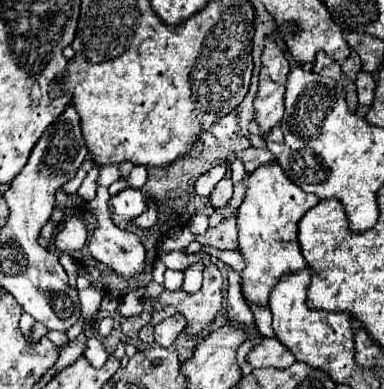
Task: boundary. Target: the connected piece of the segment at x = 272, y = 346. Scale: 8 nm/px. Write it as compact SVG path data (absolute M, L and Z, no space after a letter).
M262 337L258 345L250 349L246 355L246 361L256 369L256 367L276 367L276 369L286 369L290 367L296 359L294 355L276 339L276 337Z

